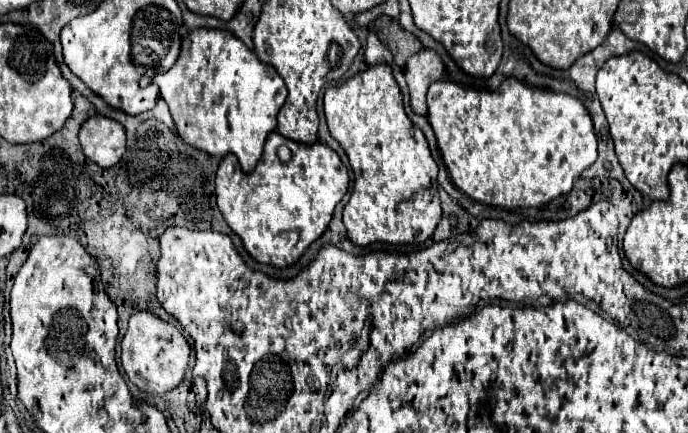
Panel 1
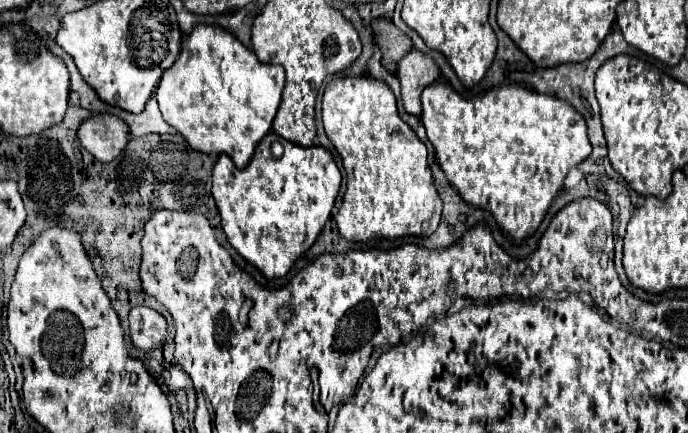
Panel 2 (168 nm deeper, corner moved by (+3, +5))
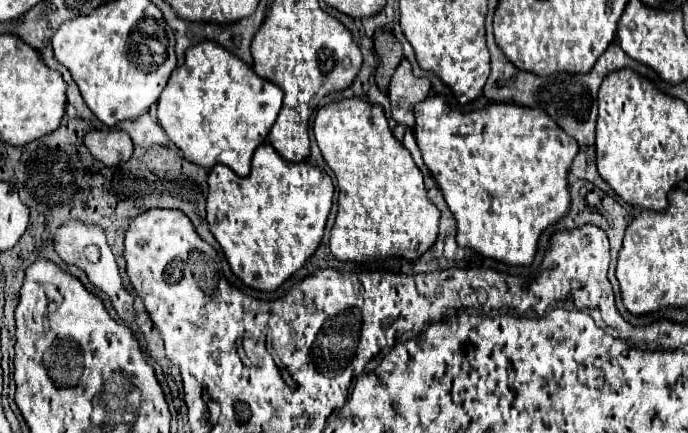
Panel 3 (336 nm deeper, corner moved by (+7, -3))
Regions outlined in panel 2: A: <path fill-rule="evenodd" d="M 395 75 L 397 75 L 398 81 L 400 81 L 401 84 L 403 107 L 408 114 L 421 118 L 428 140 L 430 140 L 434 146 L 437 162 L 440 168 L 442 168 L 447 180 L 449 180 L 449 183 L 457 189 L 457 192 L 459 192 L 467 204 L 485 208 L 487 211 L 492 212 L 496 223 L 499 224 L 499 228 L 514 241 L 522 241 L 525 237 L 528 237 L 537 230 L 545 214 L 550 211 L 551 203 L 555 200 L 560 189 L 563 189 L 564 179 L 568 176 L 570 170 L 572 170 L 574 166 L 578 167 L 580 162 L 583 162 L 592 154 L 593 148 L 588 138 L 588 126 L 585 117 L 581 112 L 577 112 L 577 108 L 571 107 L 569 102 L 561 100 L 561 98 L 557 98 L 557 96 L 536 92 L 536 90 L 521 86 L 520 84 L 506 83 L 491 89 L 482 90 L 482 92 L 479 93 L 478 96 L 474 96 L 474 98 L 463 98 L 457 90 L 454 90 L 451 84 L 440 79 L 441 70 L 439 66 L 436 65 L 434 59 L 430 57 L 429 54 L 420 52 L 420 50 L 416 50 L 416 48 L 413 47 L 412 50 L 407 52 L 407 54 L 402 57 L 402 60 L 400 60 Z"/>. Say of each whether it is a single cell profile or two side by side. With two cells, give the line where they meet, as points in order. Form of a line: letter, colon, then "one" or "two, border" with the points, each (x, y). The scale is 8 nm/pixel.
A: two, border (440, 79), (430, 83), (421, 92), (420, 104), (422, 108), (419, 116)

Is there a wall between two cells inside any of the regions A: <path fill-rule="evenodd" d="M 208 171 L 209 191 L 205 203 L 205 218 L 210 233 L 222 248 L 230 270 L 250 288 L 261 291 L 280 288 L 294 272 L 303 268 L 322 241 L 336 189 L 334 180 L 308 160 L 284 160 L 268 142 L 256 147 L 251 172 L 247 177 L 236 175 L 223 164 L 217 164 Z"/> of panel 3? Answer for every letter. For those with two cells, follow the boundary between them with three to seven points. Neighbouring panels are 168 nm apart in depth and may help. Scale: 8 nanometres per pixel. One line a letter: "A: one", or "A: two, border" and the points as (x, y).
A: one

